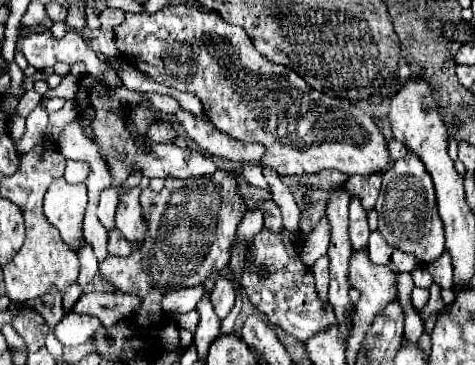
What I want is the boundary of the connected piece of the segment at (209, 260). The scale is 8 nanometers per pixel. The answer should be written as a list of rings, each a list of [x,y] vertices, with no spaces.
[[[218,169],[216,173],[212,173],[208,177],[192,177],[192,179],[168,177],[166,185],[160,193],[146,187],[140,195],[140,203],[142,203],[144,217],[148,219],[148,225],[150,225],[144,247],[142,249],[134,247],[132,257],[106,257],[100,263],[100,273],[112,285],[116,285],[120,291],[142,297],[142,305],[134,313],[134,321],[132,321],[132,317],[128,319],[130,323],[160,325],[166,319],[166,315],[162,313],[162,307],[160,307],[162,295],[166,291],[202,285],[204,279],[208,279],[212,273],[220,273],[228,265],[236,229],[246,213],[246,203],[238,191],[238,175],[234,171],[224,171],[224,169]]]

